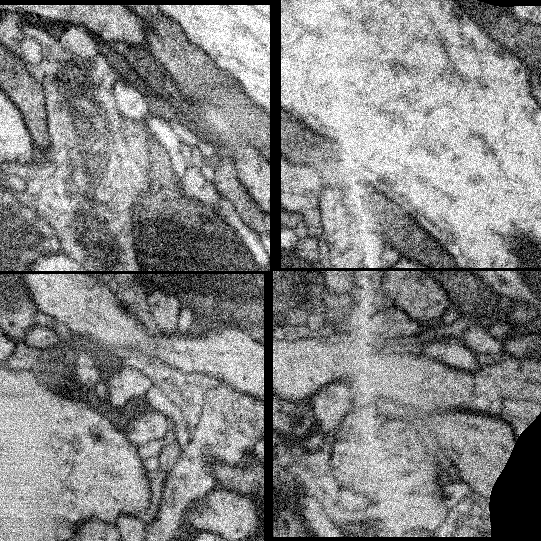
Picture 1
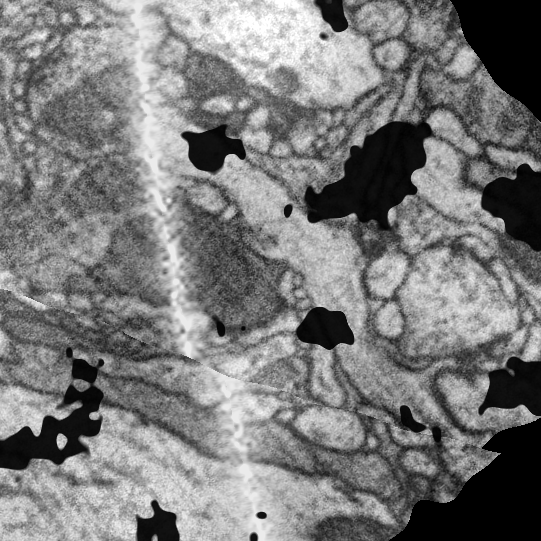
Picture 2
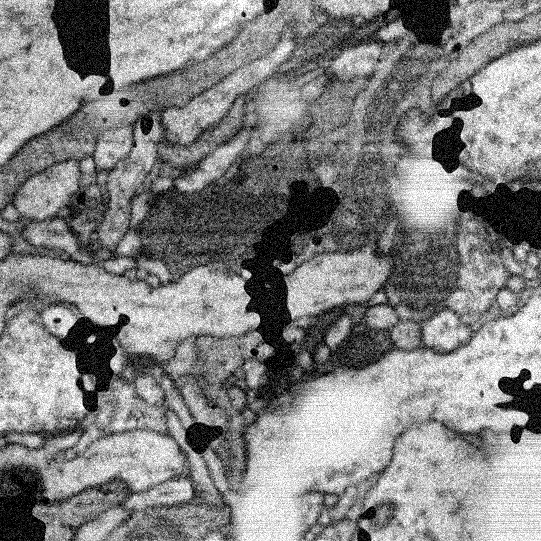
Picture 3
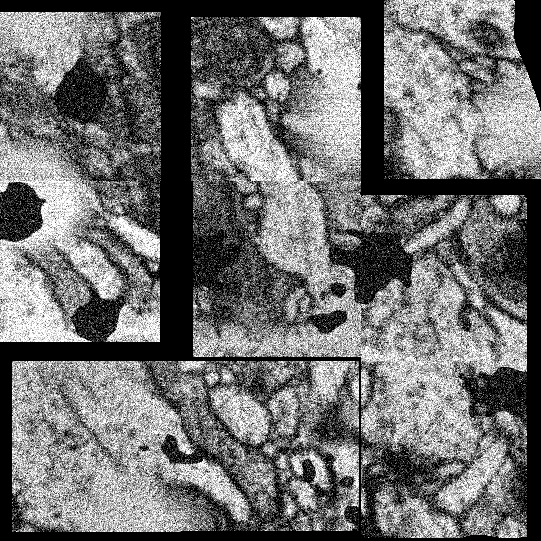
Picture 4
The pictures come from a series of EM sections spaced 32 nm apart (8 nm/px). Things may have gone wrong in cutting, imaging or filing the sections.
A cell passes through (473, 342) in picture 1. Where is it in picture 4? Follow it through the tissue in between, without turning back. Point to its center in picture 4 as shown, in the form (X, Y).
(305, 493)

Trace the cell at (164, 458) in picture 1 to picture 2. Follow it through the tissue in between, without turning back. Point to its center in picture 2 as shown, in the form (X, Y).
(336, 135)

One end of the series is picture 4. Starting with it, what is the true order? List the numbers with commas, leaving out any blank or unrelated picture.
4, 3, 2, 1

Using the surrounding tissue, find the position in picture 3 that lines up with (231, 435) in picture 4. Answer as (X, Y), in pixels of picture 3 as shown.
(30, 177)

